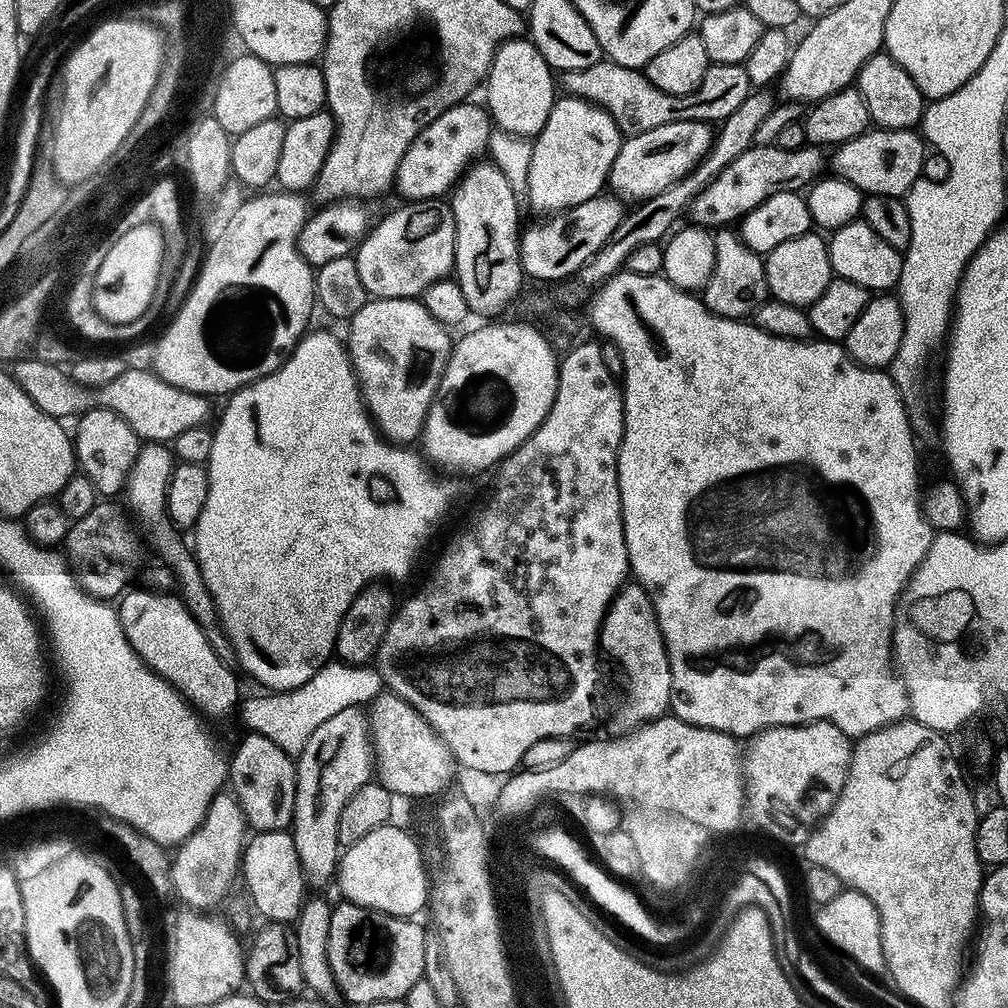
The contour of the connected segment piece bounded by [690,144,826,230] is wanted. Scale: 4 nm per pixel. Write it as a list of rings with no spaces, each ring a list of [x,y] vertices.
[[[776,144],[749,146],[695,196],[690,205],[691,223],[709,230],[732,226],[774,194],[807,189],[826,168],[826,156],[820,152],[816,146],[794,150],[779,149]]]

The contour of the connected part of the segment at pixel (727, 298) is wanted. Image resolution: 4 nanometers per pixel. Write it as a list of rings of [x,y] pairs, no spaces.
[[[730,228],[719,229],[715,234],[715,264],[710,282],[701,291],[704,305],[712,313],[731,320],[747,319],[769,297],[768,280],[765,278],[761,255],[751,251],[739,235]]]

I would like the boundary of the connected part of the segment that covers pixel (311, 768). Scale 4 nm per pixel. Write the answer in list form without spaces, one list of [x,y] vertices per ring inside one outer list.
[[[350,707],[339,711],[334,717],[322,723],[314,734],[310,735],[305,748],[295,757],[297,772],[297,794],[294,798],[294,810],[290,831],[294,838],[294,850],[298,850],[298,862],[304,871],[305,881],[313,889],[324,890],[328,883],[333,883],[338,872],[342,855],[342,846],[338,842],[338,818],[342,818],[342,806],[362,786],[366,786],[374,776],[374,753],[370,720],[363,707]]]

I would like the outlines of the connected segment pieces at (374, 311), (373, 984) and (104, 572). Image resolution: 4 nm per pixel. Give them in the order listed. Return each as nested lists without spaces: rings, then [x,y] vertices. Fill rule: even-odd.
[[[416,298],[369,299],[368,303],[347,321],[348,336],[346,347],[352,360],[352,369],[356,372],[356,381],[360,383],[360,394],[364,398],[373,424],[376,425],[385,440],[401,446],[412,446],[421,439],[424,431],[424,419],[432,405],[440,376],[448,365],[448,356],[452,353],[453,337],[448,337],[449,329],[440,324],[434,314]]]
[[[347,902],[337,903],[330,914],[330,938],[326,938],[328,961],[342,993],[352,1004],[403,1000],[424,974],[424,928],[412,918],[391,916]]]
[[[108,500],[98,502],[96,506],[90,510],[89,514],[86,514],[85,518],[73,521],[69,525],[67,536],[62,545],[68,567],[70,567],[70,571],[80,588],[83,589],[88,596],[105,602],[117,599],[127,589],[128,585],[126,584],[129,582],[131,576],[133,579],[135,572],[140,566],[140,564],[137,564],[137,560],[140,556],[140,544],[132,530],[133,525],[127,513],[112,503],[114,502]]]

